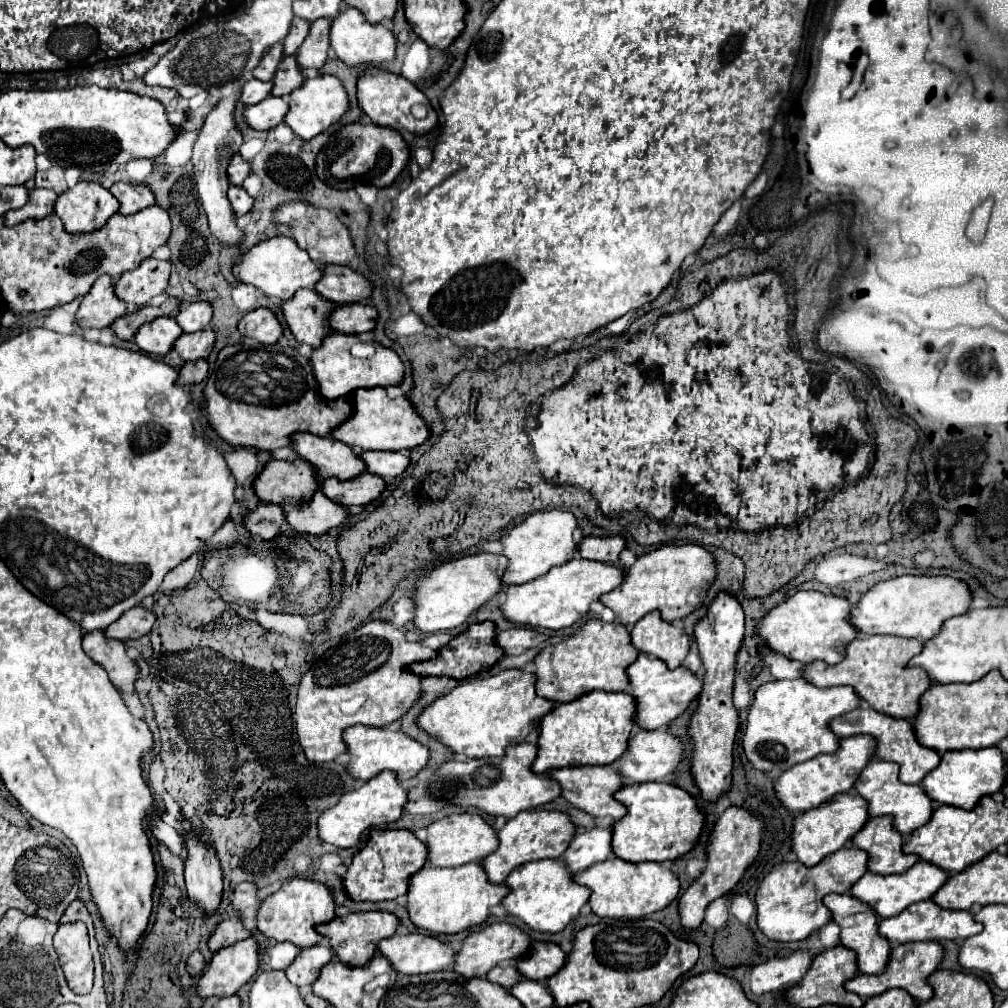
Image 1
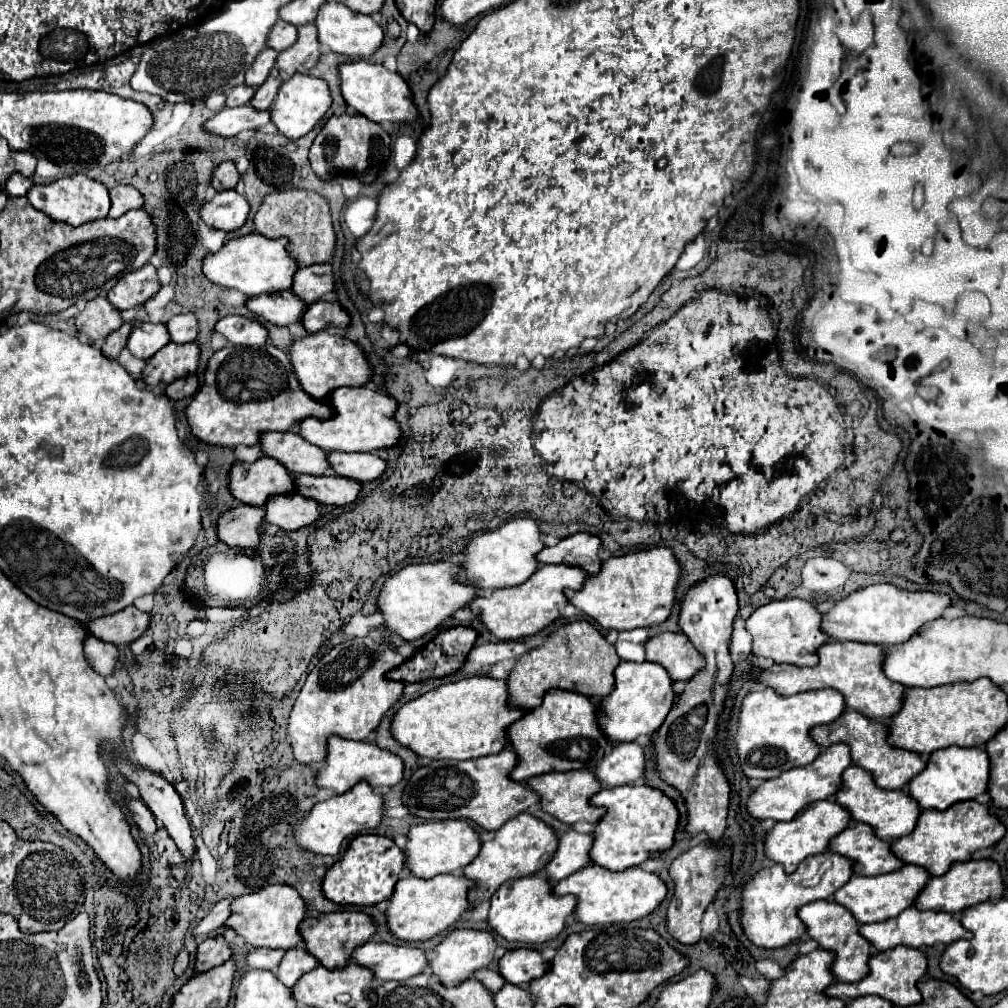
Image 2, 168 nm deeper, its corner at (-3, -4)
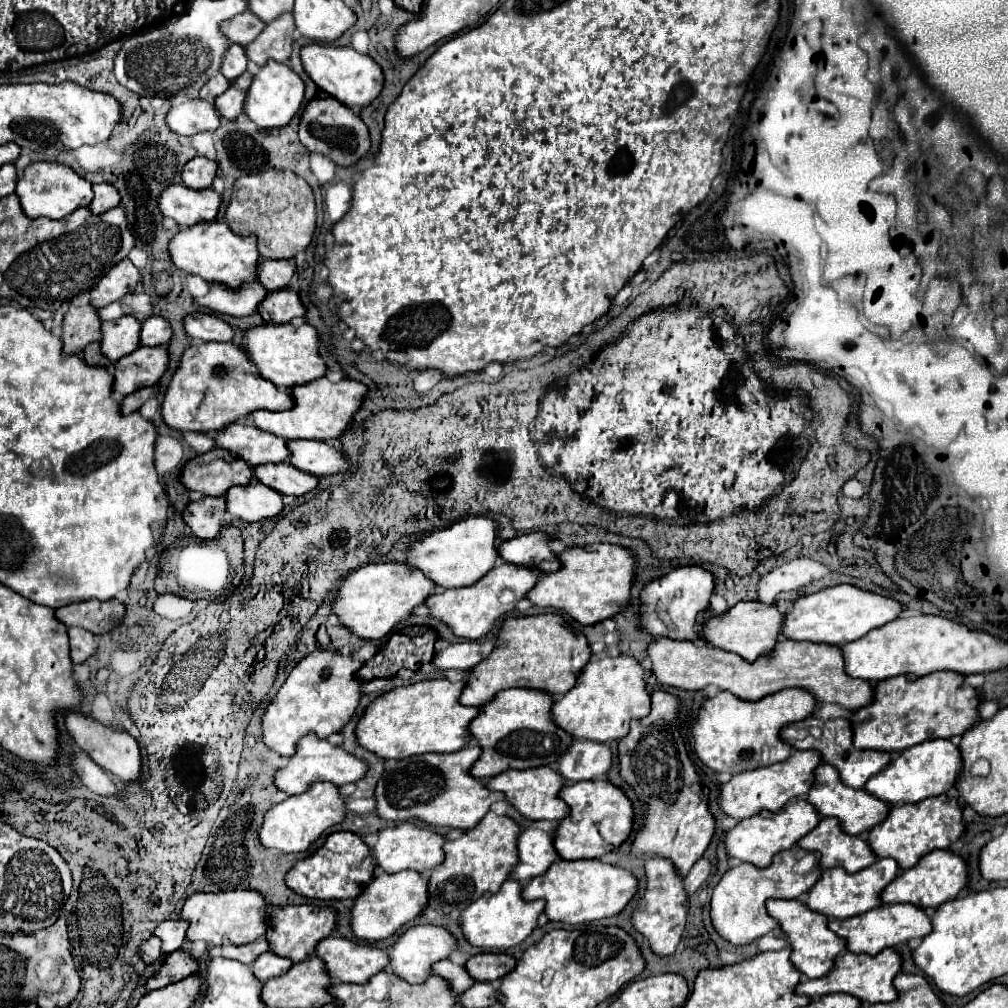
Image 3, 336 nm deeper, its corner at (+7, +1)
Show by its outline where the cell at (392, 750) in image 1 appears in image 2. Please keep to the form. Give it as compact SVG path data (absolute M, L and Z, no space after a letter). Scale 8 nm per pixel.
M329 736L327 744L327 756L323 768L315 774L317 788L333 790L333 792L347 792L357 782L367 782L371 786L395 786L403 778L403 764L401 758L381 750L379 746L371 742L355 742L345 740L341 736Z

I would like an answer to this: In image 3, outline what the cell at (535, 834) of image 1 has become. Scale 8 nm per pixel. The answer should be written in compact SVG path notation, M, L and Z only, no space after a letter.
M489 811L477 827L469 829L463 837L445 843L445 861L435 867L429 875L429 907L431 911L451 911L451 909L467 909L475 899L483 893L499 891L501 883L511 875L515 865L519 863L517 839L521 835L521 827L503 815L495 815Z

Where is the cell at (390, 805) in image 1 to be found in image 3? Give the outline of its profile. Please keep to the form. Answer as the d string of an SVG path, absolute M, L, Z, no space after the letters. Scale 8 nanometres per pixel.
M329 781L315 783L309 791L293 795L283 803L271 807L265 815L259 839L265 847L275 849L279 853L301 853L307 851L325 833L325 829L339 825L345 819L345 813L345 797L339 793L339 787Z

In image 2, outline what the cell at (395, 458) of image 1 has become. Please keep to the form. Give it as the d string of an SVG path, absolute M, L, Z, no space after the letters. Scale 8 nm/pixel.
M327 452L331 470L337 476L353 478L357 482L369 482L379 478L385 472L385 460L371 454L345 454L345 452Z

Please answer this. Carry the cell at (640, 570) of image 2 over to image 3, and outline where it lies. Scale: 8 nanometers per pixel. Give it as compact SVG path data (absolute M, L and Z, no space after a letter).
M587 545L559 553L563 567L555 573L545 573L527 599L539 607L553 607L571 615L581 625L595 625L613 619L631 605L631 587L635 581L637 557L635 551L621 545Z

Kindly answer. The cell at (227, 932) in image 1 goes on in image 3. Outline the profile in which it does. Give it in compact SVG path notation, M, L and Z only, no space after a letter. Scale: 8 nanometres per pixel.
M177 949L175 953L171 953L171 955L165 959L163 967L159 969L159 973L157 973L153 979L147 981L147 989L153 991L153 989L167 987L169 983L181 981L181 979L185 979L187 975L197 973L197 969L199 969L199 961L197 961L193 955L189 955L187 951Z

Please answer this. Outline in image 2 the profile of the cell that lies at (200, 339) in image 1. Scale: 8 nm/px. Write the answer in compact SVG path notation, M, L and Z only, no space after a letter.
M169 342L153 358L145 362L145 368L139 376L149 388L159 384L171 384L177 378L185 378L197 370L199 346L195 342L175 344Z

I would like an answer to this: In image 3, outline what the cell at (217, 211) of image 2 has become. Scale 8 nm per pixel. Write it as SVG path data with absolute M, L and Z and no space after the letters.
M171 185L167 187L167 191L163 191L163 197L159 197L159 209L163 211L163 215L175 219L179 225L197 225L201 221L211 223L215 221L219 207L221 207L221 195L211 187L197 191L185 185Z

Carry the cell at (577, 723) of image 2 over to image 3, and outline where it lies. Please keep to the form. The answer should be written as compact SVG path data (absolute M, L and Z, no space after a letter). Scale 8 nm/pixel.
M507 689L481 707L481 713L469 729L479 741L483 755L477 759L471 773L479 779L491 779L509 769L555 765L563 751L573 745L575 737L553 723L551 707L553 697L541 689Z

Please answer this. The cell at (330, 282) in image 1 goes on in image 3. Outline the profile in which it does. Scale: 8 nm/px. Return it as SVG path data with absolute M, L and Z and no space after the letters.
M263 259L263 263L259 263L259 281L267 287L267 291L281 291L289 287L295 275L295 259Z

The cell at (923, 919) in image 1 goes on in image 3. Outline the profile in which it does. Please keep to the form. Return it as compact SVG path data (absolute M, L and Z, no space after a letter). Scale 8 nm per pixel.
M897 903L897 905L881 905L879 909L871 909L863 915L849 919L831 919L829 929L835 931L839 937L847 939L849 951L877 955L885 947L895 947L909 939L923 939L933 931L933 925L921 907L915 907L911 903Z

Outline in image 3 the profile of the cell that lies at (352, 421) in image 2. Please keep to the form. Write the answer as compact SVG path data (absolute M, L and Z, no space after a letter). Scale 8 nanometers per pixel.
M327 377L315 379L307 385L295 387L291 391L291 395L295 399L295 407L291 411L279 411L279 413L257 411L255 415L251 415L251 421L259 429L269 431L283 439L315 439L315 437L321 437L321 441L339 439L351 429L353 417L361 409L361 403L363 403L367 391L369 389L363 383L353 381L353 379L343 379L339 383L333 383Z

